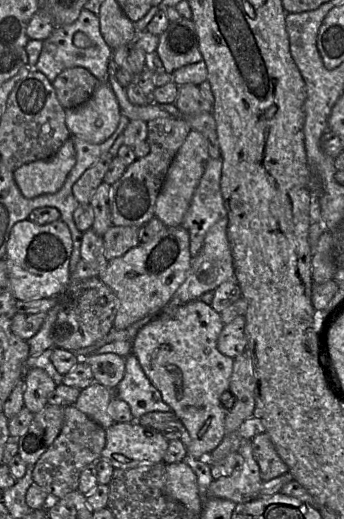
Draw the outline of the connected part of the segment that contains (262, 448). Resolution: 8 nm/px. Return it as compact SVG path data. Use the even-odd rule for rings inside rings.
M267 433L256 434L251 440L253 456L264 482L289 472Z

